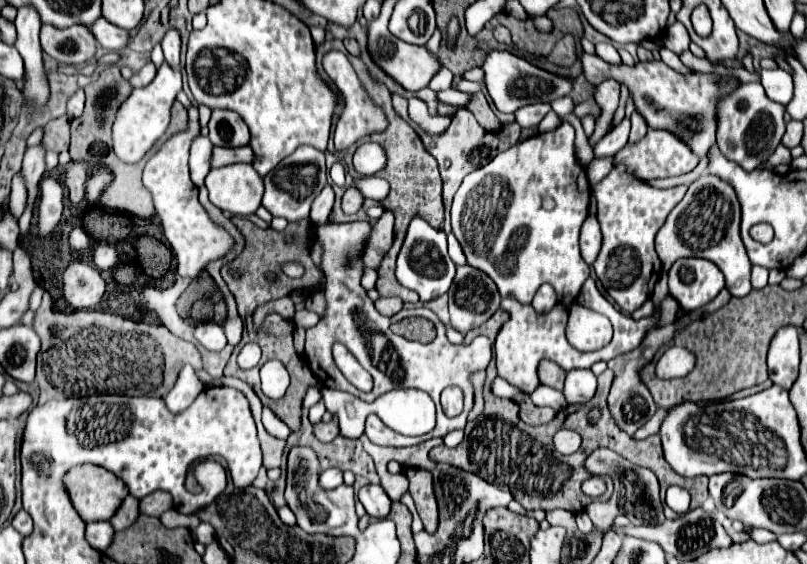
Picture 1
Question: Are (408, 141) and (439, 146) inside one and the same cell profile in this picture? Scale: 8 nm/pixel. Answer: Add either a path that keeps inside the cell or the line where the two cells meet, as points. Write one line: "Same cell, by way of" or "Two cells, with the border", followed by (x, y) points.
Two cells, with the border (392, 96), (392, 106), (395, 113), (412, 125), (417, 135), (422, 139), (425, 149), (437, 160), (438, 172), (442, 178), (443, 201)

